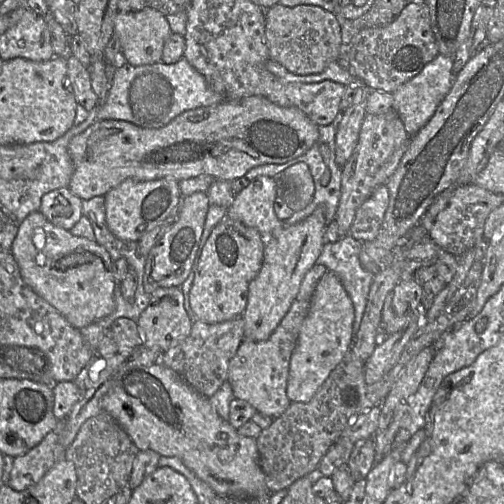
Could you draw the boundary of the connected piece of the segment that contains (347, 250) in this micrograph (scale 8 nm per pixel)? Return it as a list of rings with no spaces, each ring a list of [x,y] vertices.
[[[350,235],[334,243],[324,242],[315,263],[333,272],[349,295],[354,307],[353,337],[360,328],[373,280],[373,275],[360,262],[361,244]]]

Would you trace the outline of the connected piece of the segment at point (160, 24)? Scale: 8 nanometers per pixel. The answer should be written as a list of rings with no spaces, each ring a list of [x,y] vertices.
[[[153,8],[117,12],[114,18],[113,35],[120,42],[124,60],[133,66],[162,61],[164,43],[171,33],[166,16]]]

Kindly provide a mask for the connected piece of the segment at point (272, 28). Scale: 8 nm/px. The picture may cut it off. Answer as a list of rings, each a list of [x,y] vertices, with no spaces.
[[[277,3],[269,7],[266,9],[265,35],[269,58],[297,75],[321,73],[345,50],[336,16],[314,5],[287,7]]]

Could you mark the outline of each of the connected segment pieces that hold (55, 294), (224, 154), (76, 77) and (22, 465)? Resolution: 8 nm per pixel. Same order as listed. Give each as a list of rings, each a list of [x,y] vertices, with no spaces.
[[[34,211],[20,225],[11,246],[11,253],[24,282],[55,307],[75,328],[86,327],[114,312],[116,281],[113,275],[113,261],[107,250],[96,241],[74,236],[68,230],[49,222],[40,211]]]
[[[259,95],[187,110],[161,128],[142,128],[123,120],[102,120],[74,136],[68,145],[73,163],[69,190],[82,201],[105,196],[126,179],[149,181],[171,178],[176,181],[210,175],[232,181],[264,164],[283,164],[304,155],[319,140],[319,126],[297,107],[282,107]]]
[[[73,55],[67,58],[67,84],[78,105],[88,112],[97,105],[97,96],[92,88],[89,70]]]
[[[59,420],[57,427],[49,432],[36,446],[25,454],[14,457],[7,485],[16,491],[25,490],[37,484],[58,461],[65,459],[66,449],[59,443],[59,428],[63,422],[64,420]]]

